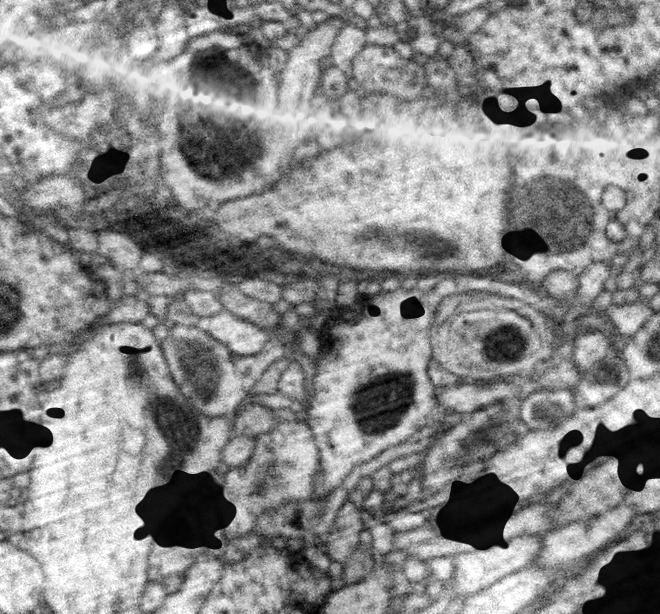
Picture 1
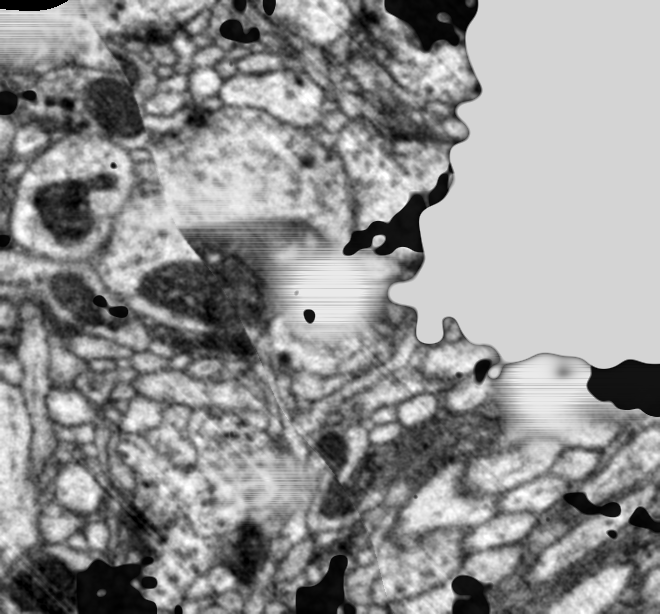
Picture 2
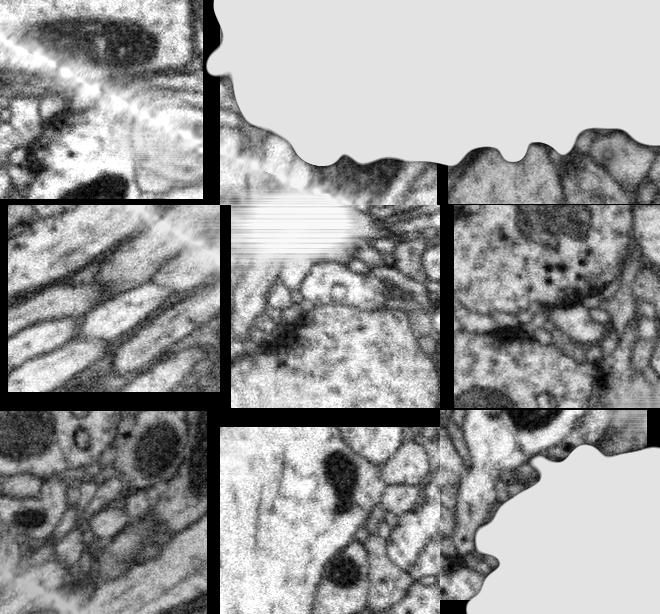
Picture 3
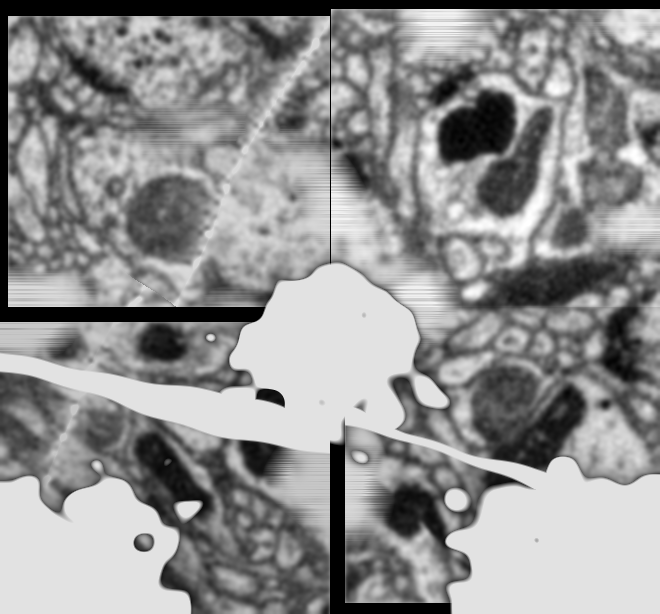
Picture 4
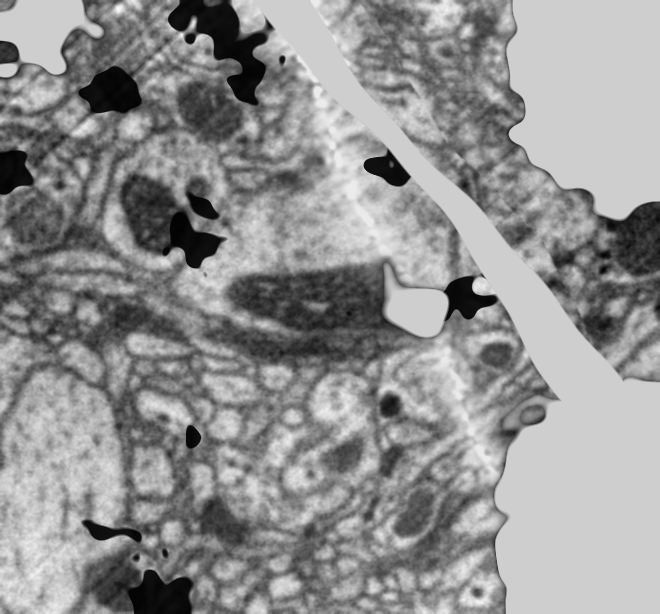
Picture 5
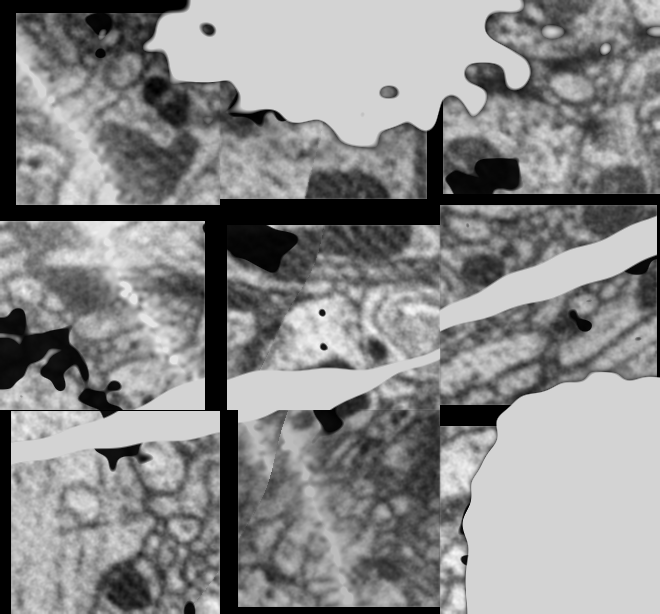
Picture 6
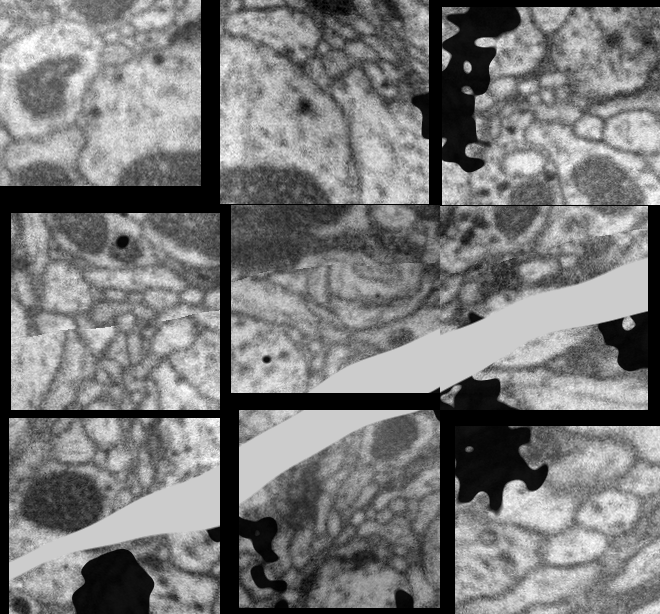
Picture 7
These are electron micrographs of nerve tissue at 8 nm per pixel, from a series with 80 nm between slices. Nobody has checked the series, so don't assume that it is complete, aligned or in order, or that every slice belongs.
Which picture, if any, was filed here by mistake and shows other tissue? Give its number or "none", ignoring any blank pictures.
none

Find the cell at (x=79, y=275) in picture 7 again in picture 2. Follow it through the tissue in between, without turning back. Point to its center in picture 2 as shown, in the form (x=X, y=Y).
(x=64, y=367)

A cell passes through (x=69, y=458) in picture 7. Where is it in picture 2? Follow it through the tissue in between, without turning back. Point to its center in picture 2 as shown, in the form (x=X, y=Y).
(x=59, y=524)

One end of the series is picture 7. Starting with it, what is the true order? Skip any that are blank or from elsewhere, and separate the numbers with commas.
7, 2, 5, 6, 3, 1, 4

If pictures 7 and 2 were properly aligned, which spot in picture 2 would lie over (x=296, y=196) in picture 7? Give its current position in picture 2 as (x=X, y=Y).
(x=297, y=238)

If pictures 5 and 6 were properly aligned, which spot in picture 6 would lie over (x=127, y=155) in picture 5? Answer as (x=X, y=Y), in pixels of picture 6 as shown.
(x=105, y=109)

